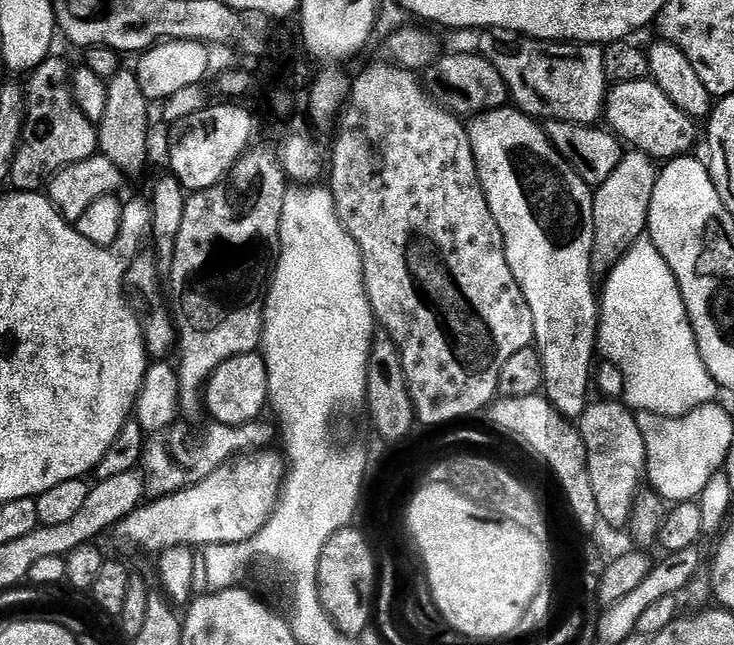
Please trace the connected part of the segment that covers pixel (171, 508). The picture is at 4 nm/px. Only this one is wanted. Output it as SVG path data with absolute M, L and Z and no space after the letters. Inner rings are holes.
M264 450L247 455L245 458L222 465L218 470L214 470L214 474L210 474L210 478L202 478L202 482L194 486L183 488L169 496L149 499L116 525L114 535L117 542L124 548L133 548L136 552L149 552L156 558L161 553L175 548L203 550L215 544L244 544L247 540L252 540L254 534L258 534L258 530L262 530L262 526L266 526L266 522L271 518L286 475L285 461L271 452Z

